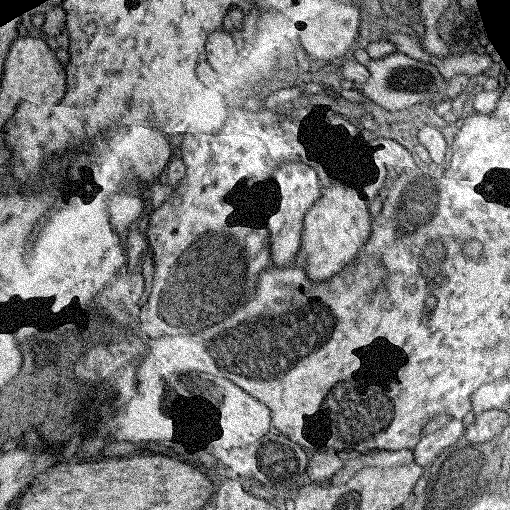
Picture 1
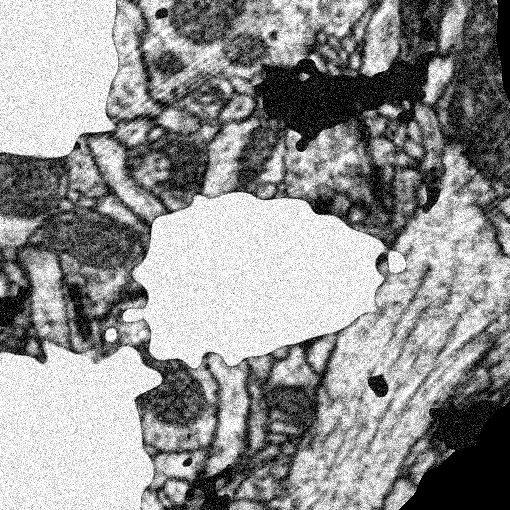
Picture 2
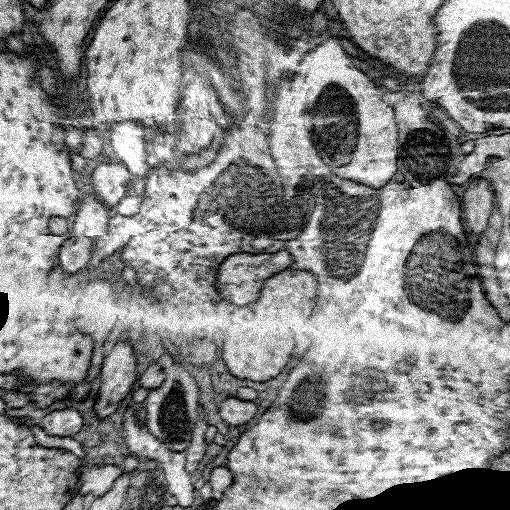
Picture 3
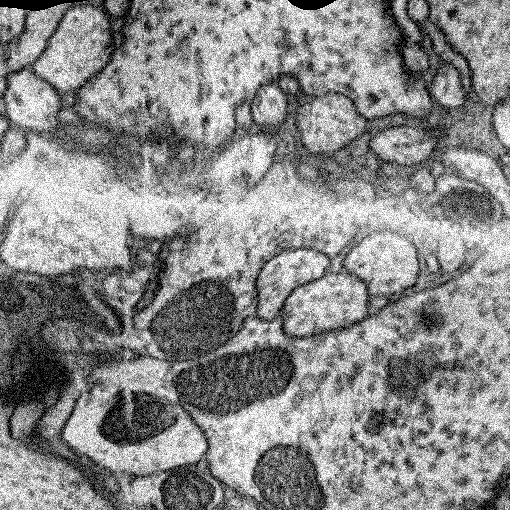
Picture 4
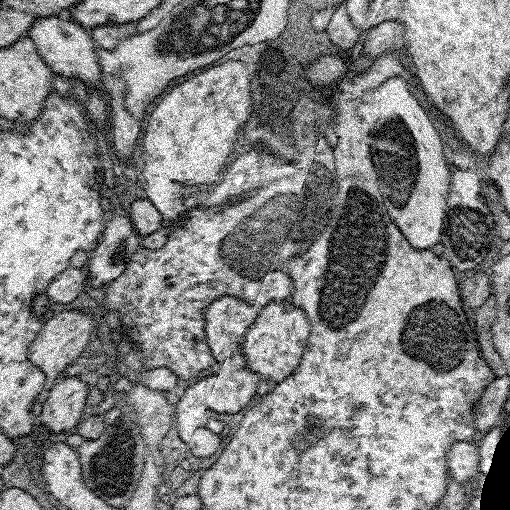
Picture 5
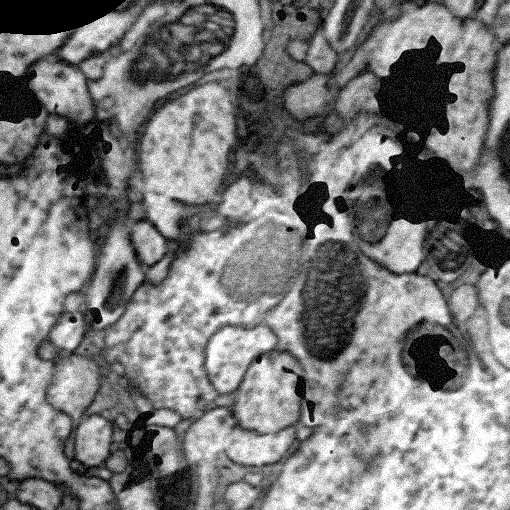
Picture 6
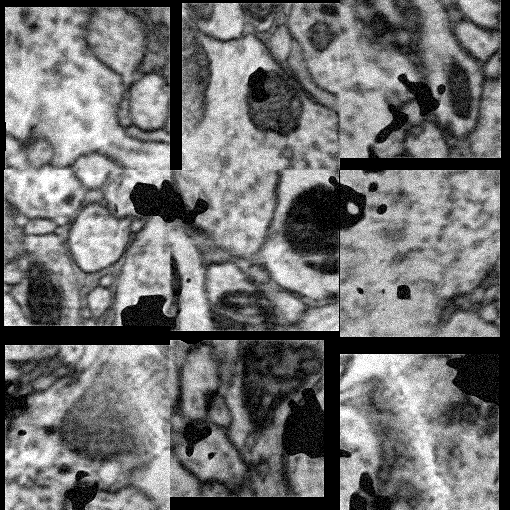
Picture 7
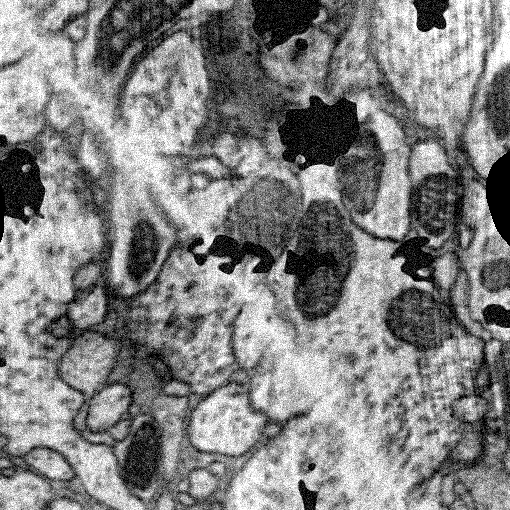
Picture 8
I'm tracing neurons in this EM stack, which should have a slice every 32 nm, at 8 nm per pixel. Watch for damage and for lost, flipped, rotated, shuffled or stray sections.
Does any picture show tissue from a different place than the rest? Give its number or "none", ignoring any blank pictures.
2

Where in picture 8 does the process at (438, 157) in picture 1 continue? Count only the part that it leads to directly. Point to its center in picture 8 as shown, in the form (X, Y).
(202, 483)

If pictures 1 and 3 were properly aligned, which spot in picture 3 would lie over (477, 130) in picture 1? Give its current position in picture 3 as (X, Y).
(239, 459)

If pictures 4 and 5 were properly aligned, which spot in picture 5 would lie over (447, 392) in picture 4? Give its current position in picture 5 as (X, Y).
(316, 469)

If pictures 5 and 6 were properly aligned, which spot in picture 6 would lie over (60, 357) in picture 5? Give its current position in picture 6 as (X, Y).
(77, 399)

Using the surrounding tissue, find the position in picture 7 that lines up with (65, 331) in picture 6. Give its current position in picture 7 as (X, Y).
(421, 147)

